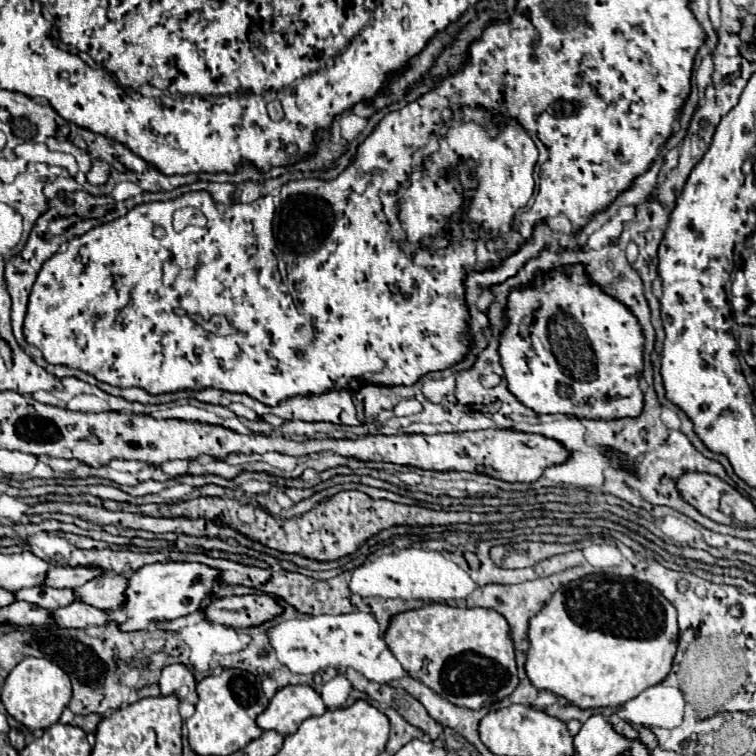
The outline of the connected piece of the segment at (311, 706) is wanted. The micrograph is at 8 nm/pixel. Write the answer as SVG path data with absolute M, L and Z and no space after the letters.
M305 684L285 686L277 690L265 712L257 716L257 724L263 730L277 730L279 734L287 736L297 732L303 720L321 716L325 710L327 708L321 696L313 688Z

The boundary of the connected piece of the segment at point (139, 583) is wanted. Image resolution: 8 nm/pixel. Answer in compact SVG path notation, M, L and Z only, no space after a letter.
M165 562L165 564L149 564L139 568L129 578L127 588L127 604L121 608L127 612L127 622L121 624L121 630L145 630L147 622L157 620L173 620L187 616L205 604L211 596L215 584L221 582L221 574L217 568L209 568L197 562Z

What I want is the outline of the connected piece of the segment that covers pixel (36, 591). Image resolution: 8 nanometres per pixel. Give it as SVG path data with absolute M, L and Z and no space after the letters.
M43 584L19 590L15 592L15 598L53 610L53 608L65 608L65 604L73 604L73 600L77 600L77 594L73 592L73 588L49 588Z

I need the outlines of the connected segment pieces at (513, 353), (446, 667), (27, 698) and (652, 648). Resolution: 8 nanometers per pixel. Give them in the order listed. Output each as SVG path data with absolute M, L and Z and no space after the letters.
M571 264L567 268L555 268L549 274L537 274L535 280L529 286L523 288L511 288L507 296L507 308L505 308L505 328L501 334L501 344L499 344L499 356L501 356L501 366L505 372L505 380L509 386L509 392L523 402L527 408L531 408L537 414L569 414L575 418L601 418L601 420L611 420L611 418L621 418L621 416L639 416L643 410L643 392L639 390L639 378L643 372L643 332L639 326L639 320L635 318L629 308L619 302L617 298L609 296L603 292L603 288L597 288L585 276L585 264Z
M441 602L397 614L385 642L409 676L451 700L453 696L487 694L489 702L501 702L519 686L513 636L505 616L489 608L453 608Z
M25 658L21 660L7 676L3 690L1 690L1 700L5 704L5 710L23 726L29 730L37 728L49 728L53 726L65 706L71 700L71 680L69 676L51 660L45 658Z
M589 574L559 588L543 610L531 618L531 648L525 668L535 688L555 692L577 708L617 708L625 704L625 700L633 700L637 692L661 684L667 678L677 654L677 640L677 610L657 588L635 578Z

